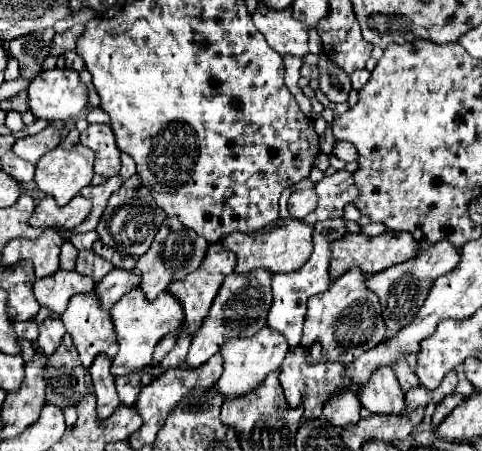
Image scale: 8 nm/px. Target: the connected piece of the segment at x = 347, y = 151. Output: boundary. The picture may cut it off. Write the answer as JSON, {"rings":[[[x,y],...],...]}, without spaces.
{"rings":[[[337,141],[335,147],[333,147],[333,155],[337,155],[339,159],[343,159],[345,163],[349,163],[349,161],[357,161],[355,145],[351,145],[351,143],[347,143],[347,141]]]}

